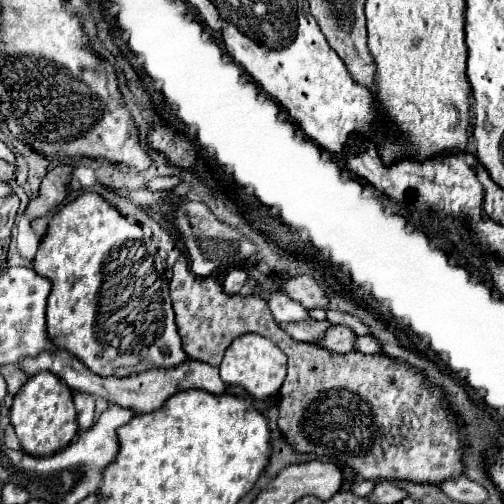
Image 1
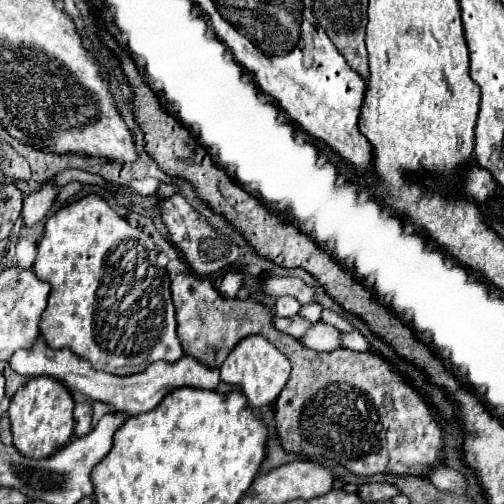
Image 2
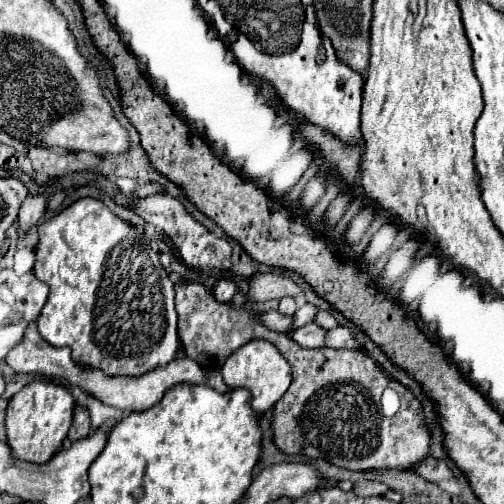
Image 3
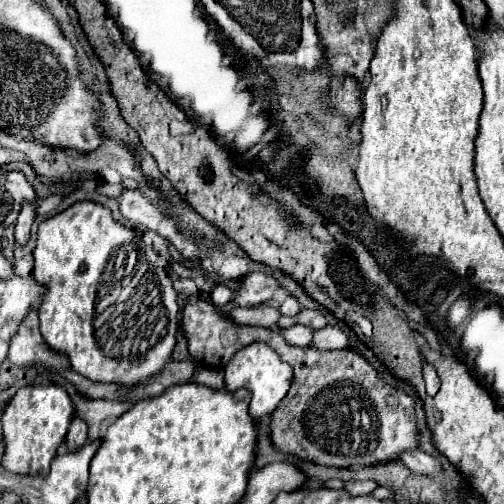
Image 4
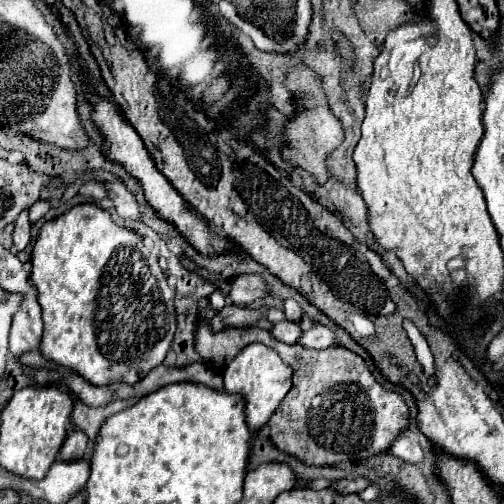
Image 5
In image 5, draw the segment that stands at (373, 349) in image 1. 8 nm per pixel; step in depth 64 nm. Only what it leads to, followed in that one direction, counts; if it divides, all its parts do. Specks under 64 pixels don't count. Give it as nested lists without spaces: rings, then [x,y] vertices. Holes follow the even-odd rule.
[[[314,324],[304,330],[298,344],[306,346],[306,348],[330,348],[330,346],[338,344],[338,338],[332,328],[322,326],[322,324]]]

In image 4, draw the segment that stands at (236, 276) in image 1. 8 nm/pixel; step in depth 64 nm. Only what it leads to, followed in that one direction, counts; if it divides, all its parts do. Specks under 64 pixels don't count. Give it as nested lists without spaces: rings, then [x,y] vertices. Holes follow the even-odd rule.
[[[218,284],[216,288],[214,288],[214,292],[210,294],[210,298],[212,298],[212,302],[216,304],[216,306],[224,306],[224,304],[228,304],[230,300],[232,300],[232,290],[228,288],[228,286],[224,286],[224,284]]]

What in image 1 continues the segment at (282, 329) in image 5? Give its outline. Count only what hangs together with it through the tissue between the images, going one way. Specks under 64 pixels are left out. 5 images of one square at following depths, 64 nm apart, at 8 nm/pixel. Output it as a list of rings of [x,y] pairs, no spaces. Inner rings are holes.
[[[332,326],[326,332],[320,346],[328,348],[330,352],[342,352],[342,354],[354,352],[356,350],[356,334],[346,326]]]

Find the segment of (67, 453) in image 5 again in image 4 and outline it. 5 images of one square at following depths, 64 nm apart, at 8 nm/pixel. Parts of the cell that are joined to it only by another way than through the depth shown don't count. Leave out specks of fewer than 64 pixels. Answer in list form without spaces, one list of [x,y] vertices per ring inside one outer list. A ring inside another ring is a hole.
[[[74,416],[72,424],[68,428],[68,434],[66,434],[66,446],[68,446],[68,450],[80,448],[86,440],[88,440],[88,424],[80,416]]]

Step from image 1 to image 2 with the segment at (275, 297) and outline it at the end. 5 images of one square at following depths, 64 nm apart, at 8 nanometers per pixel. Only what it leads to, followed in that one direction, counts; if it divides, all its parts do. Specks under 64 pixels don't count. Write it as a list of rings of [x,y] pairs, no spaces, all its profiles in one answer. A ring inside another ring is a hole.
[[[280,296],[274,302],[276,316],[280,316],[280,318],[292,318],[300,312],[300,308],[302,308],[302,304],[298,300],[292,300],[292,296]]]

